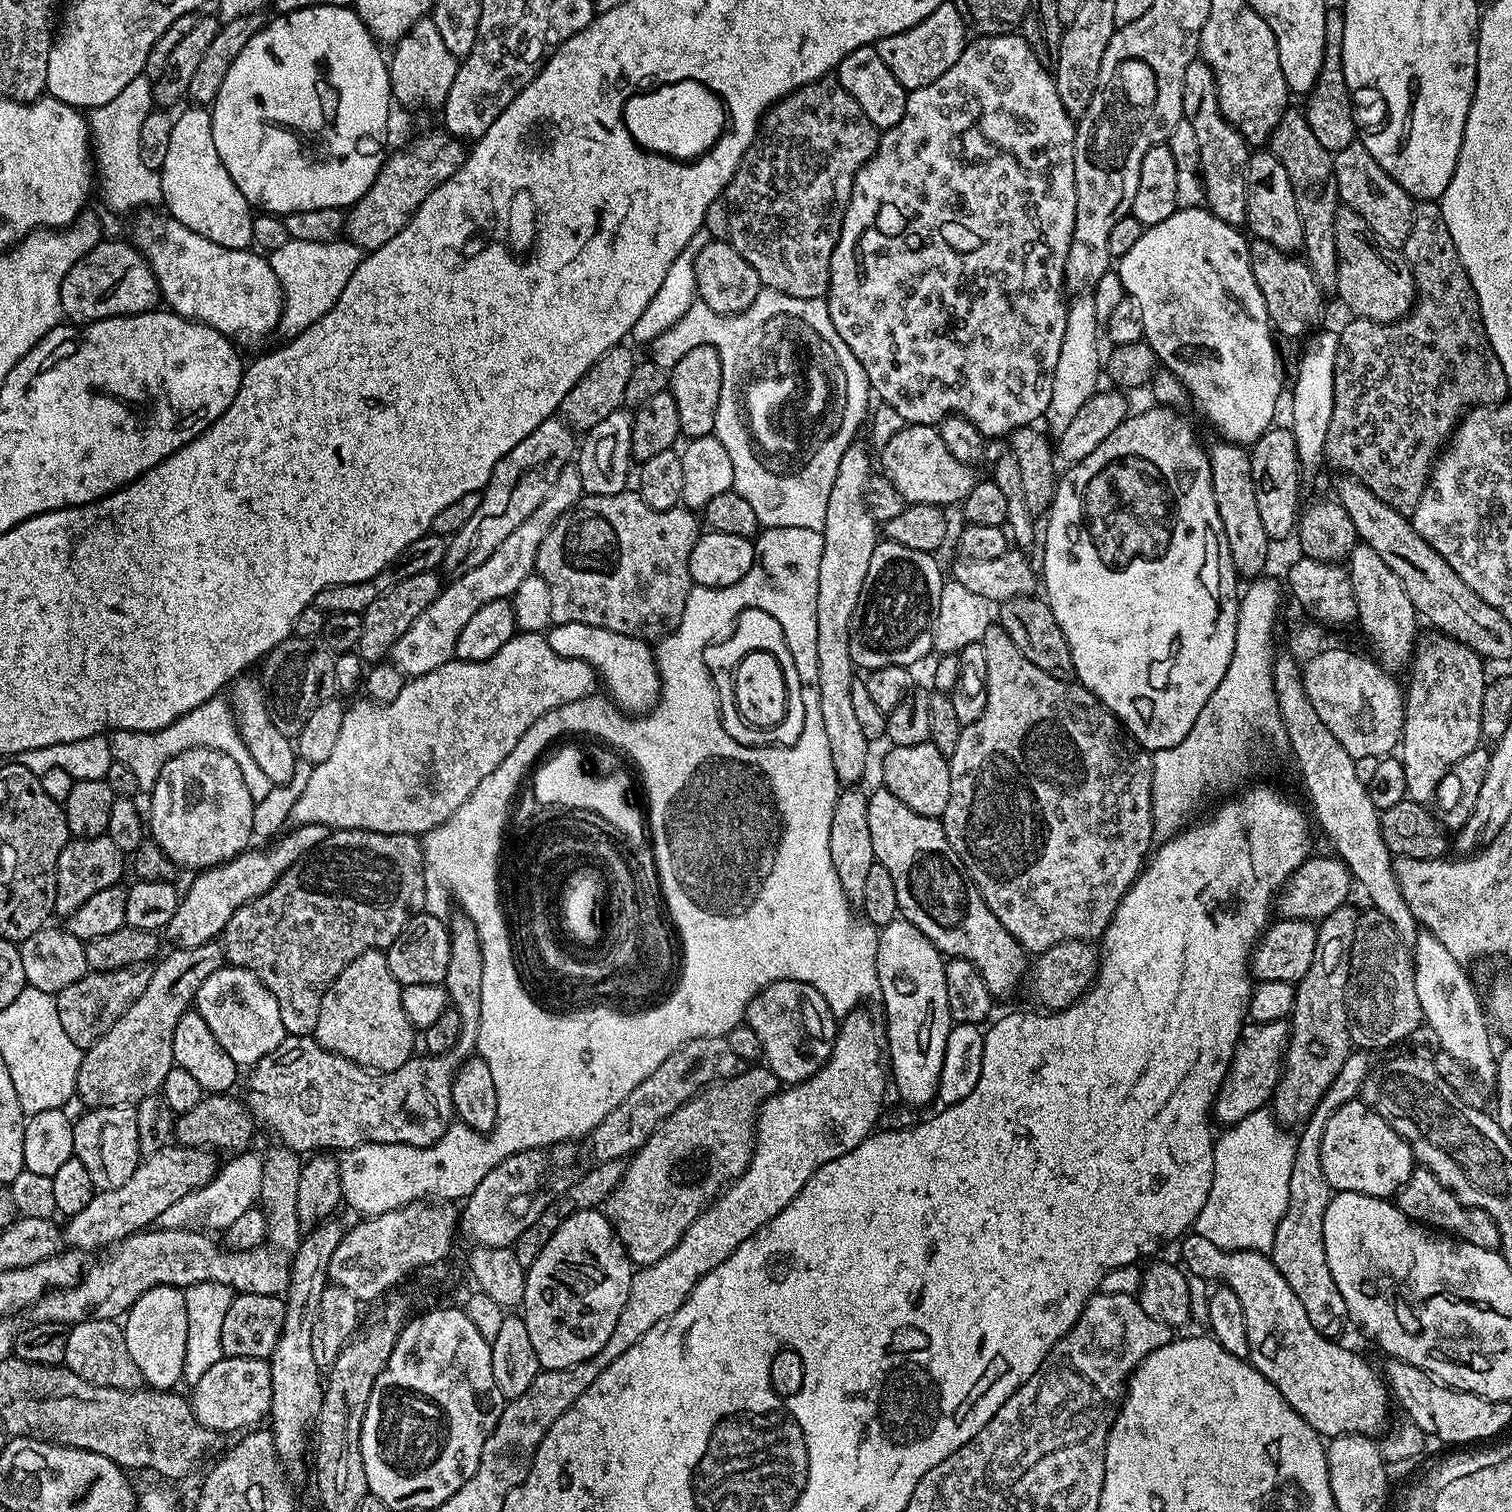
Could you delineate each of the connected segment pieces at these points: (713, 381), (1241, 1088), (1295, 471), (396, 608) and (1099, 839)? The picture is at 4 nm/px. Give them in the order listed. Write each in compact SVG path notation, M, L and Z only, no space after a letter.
M712 344L694 346L687 354L682 354L670 369L667 391L672 393L674 406L678 406L678 422L681 437L697 440L710 436L716 430L716 415L722 410L720 391L724 388L725 357Z
M1275 1020L1269 1024L1245 1023L1240 1032L1240 1041L1236 1044L1236 1053L1232 1055L1232 1064L1214 1101L1214 1116L1217 1121L1221 1120L1221 1125L1231 1126L1242 1122L1246 1114L1254 1114L1271 1101L1284 1068L1289 1031L1288 1020Z
M1291 427L1269 428L1258 437L1255 444L1251 445L1250 455L1254 498L1258 502L1258 515L1262 517L1262 526L1269 541L1284 540L1291 532L1293 535L1297 531L1298 517L1302 511L1302 503L1300 504L1302 469Z
M439 571L404 576L397 579L393 588L380 593L378 598L374 598L374 602L370 602L370 606L362 614L364 621L358 649L361 661L380 662L391 653L398 638L402 638L402 634L406 634L406 630L410 630L414 618L418 618L418 614L422 614L422 610L426 610L430 606L430 602L434 602L434 598L440 596L442 587L440 576Z
M994 622L989 626L982 643L986 650L986 710L982 710L982 718L978 718L978 722L970 722L964 726L962 734L958 738L958 747L954 749L954 754L948 757L948 765L950 766L950 802L946 802L946 810L942 817L942 823L946 830L946 838L950 842L952 849L958 854L958 858L963 862L964 870L967 872L968 877L976 883L976 889L982 894L986 906L990 906L994 918L998 918L998 922L1002 922L1002 926L1006 926L1006 930L1010 930L1010 934L1023 946L1025 952L1039 954L1050 946L1061 944L1067 940L1099 941L1103 937L1104 931L1108 929L1108 923L1114 918L1114 910L1118 910L1122 898L1130 890L1130 886L1136 881L1136 877L1140 875L1140 869L1144 867L1146 857L1149 855L1150 849L1154 844L1152 834L1151 755L1130 739L1120 721L1100 703L1098 697L1092 695L1090 690L1086 690L1078 682L1059 680L1050 674L1046 674L1046 670L1038 670L1038 666L1034 666L1034 662L1030 662L1030 658L1026 658L1026 654L1022 654L1022 650L1018 650L1018 646L1014 646L1014 642L1010 642L1010 634L1006 634L1006 630L998 622Z

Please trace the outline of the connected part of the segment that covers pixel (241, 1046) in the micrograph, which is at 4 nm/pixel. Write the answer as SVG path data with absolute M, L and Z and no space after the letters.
M225 966L214 970L196 991L194 1010L202 1022L206 1022L210 1034L218 1038L218 1046L222 1046L238 1066L255 1066L263 1056L275 1050L286 1035L274 994L245 968Z

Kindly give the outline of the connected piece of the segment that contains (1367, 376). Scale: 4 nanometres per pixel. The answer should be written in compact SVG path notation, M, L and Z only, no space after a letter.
M1426 200L1417 203L1412 209L1412 225L1410 234L1406 238L1402 249L1408 264L1412 268L1412 277L1416 283L1416 303L1408 315L1396 320L1393 324L1375 324L1372 320L1359 318L1349 319L1349 324L1338 332L1338 354L1334 362L1334 414L1330 414L1330 430L1326 430L1326 446L1324 459L1330 465L1341 468L1341 473L1361 480L1384 504L1394 510L1411 514L1422 498L1422 490L1428 484L1428 477L1432 475L1432 465L1436 463L1437 456L1447 445L1451 435L1456 430L1465 411L1489 404L1499 404L1509 399L1510 385L1506 382L1506 374L1502 370L1502 362L1498 362L1498 354L1490 346L1490 338L1484 329L1484 319L1478 306L1478 298L1474 294L1474 286L1458 258L1458 250L1454 246L1454 238L1450 238L1450 230L1446 230L1446 218L1442 218L1439 203Z

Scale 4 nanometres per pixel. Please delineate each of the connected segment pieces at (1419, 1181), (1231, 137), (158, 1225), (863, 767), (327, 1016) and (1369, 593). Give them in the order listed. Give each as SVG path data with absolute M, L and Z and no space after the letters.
M1413 1167L1410 1178L1396 1193L1394 1203L1397 1208L1402 1210L1402 1214L1415 1220L1417 1224L1439 1230L1456 1237L1457 1240L1465 1240L1474 1246L1499 1249L1500 1234L1494 1218L1490 1218L1490 1214L1486 1214L1486 1210L1468 1208L1449 1188L1442 1186L1442 1182L1438 1182L1438 1178L1434 1174L1430 1174L1428 1168Z
M1194 59L1186 66L1186 78L1182 82L1183 119L1194 126L1200 147L1200 173L1204 175L1204 204L1222 222L1243 225L1248 219L1246 214L1246 170L1250 146L1242 138L1230 121L1220 113L1216 79L1208 63Z
M243 1152L228 1159L230 1161L225 1165L223 1163L217 1169L216 1176L206 1186L183 1195L173 1205L162 1210L150 1226L154 1229L190 1228L194 1230L204 1227L205 1229L210 1228L208 1230L212 1232L215 1232L214 1230L222 1232L233 1225L246 1210L255 1207L262 1190L262 1173L259 1170L255 1171L250 1178L248 1155L249 1153Z
M853 442L842 454L838 478L830 490L830 502L826 502L822 562L818 566L818 690L815 695L822 710L821 724L826 726L826 738L830 742L830 762L834 762L837 781L844 786L861 783L859 780L868 768L870 748L870 741L866 734L862 734L854 714L850 694L853 682L858 679L850 658L850 622L858 606L858 594L862 594L862 582L866 582L866 570L870 570L870 558L878 543L878 522L864 501L866 482L873 472L873 457L872 460L868 457L860 442Z
M372 948L358 954L358 958L334 978L318 1010L314 1039L336 1056L377 1072L393 1072L413 1059L418 1048L418 1032L410 1018L406 1018L402 985L390 974L387 951Z
M1362 542L1357 543L1348 557L1346 567L1354 590L1356 620L1372 647L1371 655L1385 670L1396 670L1392 668L1400 668L1403 664L1405 667L1414 655L1418 639L1418 613L1406 594L1406 586L1398 582L1398 574L1394 574L1394 570L1390 570L1390 566L1386 566L1386 562L1378 558L1378 554L1374 554L1374 550Z

